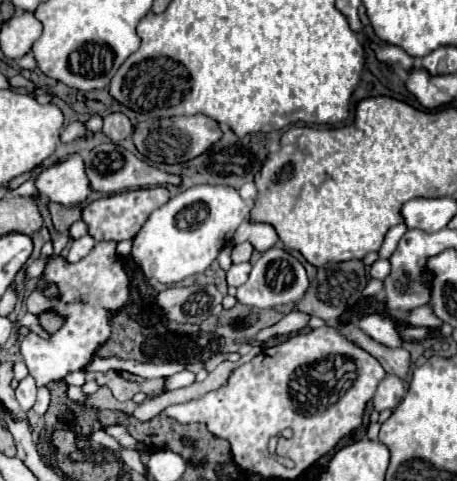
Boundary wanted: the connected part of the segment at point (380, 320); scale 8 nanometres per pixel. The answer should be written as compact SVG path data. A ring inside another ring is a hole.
M367 314L359 320L359 328L371 336L373 340L389 346L389 348L399 348L401 346L401 336L397 332L395 322L389 316L383 314Z

